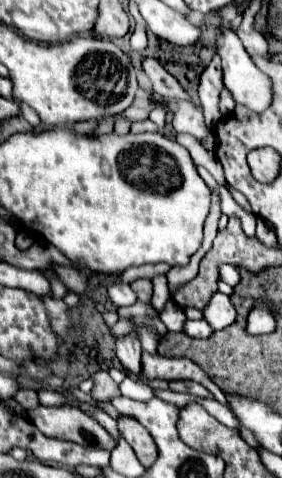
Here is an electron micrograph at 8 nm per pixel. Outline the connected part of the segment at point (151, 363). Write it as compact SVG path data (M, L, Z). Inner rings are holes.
M143 354L139 380L141 382L149 382L149 380L167 380L167 382L171 382L171 380L195 380L195 382L203 384L209 392L213 392L215 400L221 400L225 404L221 390L217 390L217 386L209 380L209 376L187 358L165 358L165 356Z

